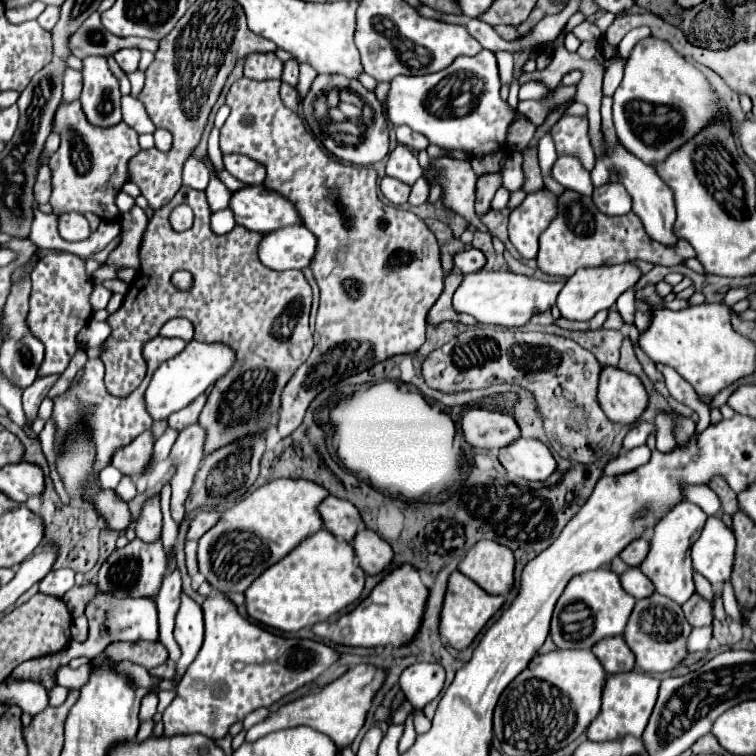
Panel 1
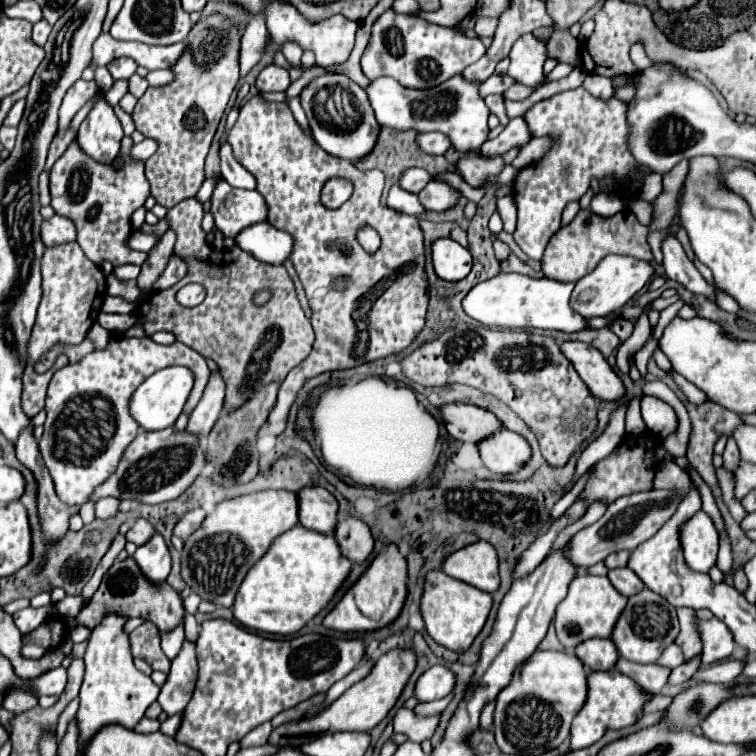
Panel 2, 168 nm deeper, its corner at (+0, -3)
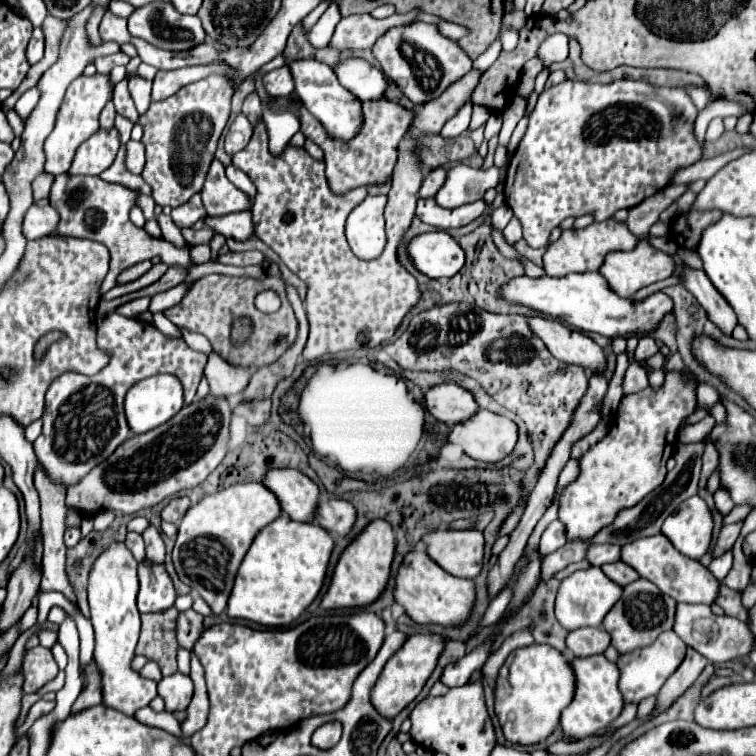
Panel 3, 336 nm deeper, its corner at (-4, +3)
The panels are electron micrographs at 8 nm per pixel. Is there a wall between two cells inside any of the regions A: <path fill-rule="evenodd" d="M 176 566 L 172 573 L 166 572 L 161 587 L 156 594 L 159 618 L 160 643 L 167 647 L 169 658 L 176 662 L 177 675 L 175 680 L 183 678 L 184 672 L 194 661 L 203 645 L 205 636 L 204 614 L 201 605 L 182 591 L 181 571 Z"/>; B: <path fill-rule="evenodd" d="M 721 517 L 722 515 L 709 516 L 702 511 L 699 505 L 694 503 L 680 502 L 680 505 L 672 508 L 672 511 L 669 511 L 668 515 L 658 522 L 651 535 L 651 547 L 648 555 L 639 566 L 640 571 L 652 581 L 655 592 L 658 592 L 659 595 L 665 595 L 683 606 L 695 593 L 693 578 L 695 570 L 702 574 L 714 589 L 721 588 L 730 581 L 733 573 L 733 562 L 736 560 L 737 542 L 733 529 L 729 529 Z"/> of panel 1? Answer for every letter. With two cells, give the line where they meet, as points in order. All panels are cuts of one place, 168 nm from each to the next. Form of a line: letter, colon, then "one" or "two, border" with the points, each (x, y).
A: two, border (181, 590), (172, 630), (172, 636), (180, 650), (177, 662)
B: two, border (709, 516), (691, 544), (690, 559), (694, 570)

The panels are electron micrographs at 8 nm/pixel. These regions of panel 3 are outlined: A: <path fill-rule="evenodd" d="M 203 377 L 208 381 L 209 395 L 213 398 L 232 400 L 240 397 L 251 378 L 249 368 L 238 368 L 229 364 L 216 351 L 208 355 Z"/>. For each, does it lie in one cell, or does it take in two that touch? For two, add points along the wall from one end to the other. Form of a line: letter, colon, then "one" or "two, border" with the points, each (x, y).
A: one

